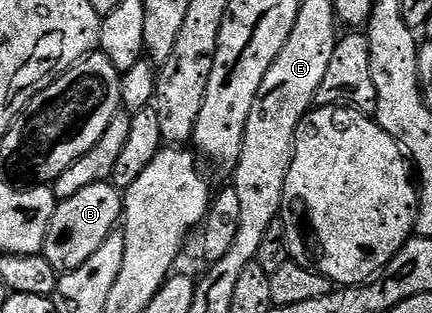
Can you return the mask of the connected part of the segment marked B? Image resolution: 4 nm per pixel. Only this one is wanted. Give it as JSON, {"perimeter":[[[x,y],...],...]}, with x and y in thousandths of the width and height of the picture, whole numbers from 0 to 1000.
{"perimeter":[[[255,581],[197,594],[197,607],[185,607],[169,620],[169,633],[139,639],[130,649],[127,681],[113,709],[113,735],[104,748],[100,776],[100,815],[123,850],[130,869],[167,869],[178,863],[206,827],[243,773],[243,760],[255,741],[269,738],[278,725],[285,696],[285,629],[287,617]]]}

